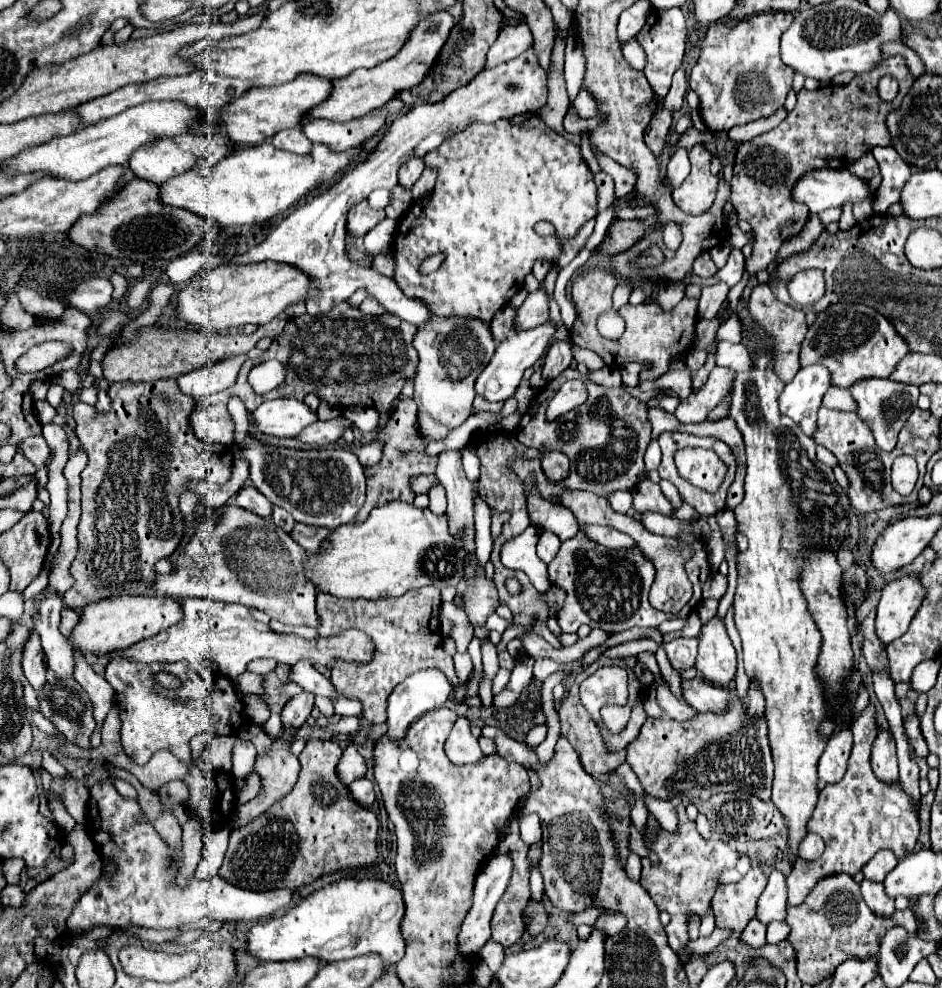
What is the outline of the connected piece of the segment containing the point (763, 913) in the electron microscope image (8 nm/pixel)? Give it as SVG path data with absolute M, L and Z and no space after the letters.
M772 871L768 877L768 885L758 899L756 919L764 925L772 921L784 921L786 917L786 881L780 871Z

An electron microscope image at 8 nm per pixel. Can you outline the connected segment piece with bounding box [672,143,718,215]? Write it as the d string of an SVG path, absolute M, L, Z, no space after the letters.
M700 143L694 145L694 149L690 151L690 161L692 161L692 171L682 183L682 187L672 191L672 199L682 211L690 215L698 215L710 209L710 205L714 203L716 189L718 189L718 177L710 173L708 147Z

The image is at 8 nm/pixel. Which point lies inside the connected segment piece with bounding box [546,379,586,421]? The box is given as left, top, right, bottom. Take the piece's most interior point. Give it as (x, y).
(573, 393)

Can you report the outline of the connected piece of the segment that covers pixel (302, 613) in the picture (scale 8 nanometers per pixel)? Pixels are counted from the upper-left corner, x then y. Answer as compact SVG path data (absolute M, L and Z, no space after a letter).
M236 505L222 507L220 515L214 523L206 517L198 521L196 531L186 543L184 551L178 555L174 563L174 571L168 575L158 575L150 589L154 595L168 595L168 597L204 597L212 601L224 603L238 603L246 605L248 609L258 609L278 619L286 625L306 625L306 627L320 627L320 617L316 613L316 587L304 575L304 563L308 561L308 553L280 527L274 525L272 519L256 517L254 513L240 509Z

